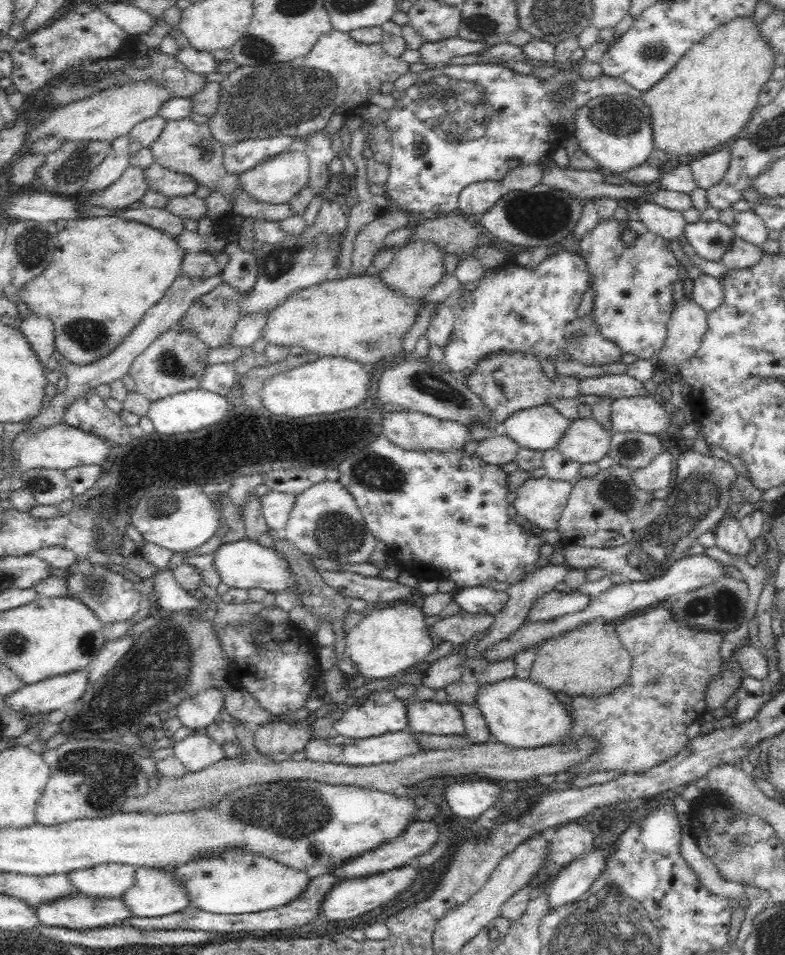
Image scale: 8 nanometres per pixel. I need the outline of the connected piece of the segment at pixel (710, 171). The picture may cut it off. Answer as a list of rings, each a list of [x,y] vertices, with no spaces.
[[[728,144],[716,148],[712,154],[692,160],[689,166],[697,188],[708,191],[720,182],[728,171],[730,160],[730,146]]]

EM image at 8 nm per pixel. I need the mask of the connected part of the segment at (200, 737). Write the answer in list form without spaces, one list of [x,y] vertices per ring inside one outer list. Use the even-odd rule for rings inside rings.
[[[195,733],[175,742],[174,756],[186,767],[186,771],[198,772],[226,759],[222,745],[212,740],[206,733]]]

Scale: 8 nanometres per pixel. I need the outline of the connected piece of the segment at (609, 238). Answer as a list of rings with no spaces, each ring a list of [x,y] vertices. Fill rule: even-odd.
[[[612,218],[612,220],[601,219],[597,226],[584,234],[579,240],[579,245],[581,256],[584,257],[590,274],[589,287],[594,289],[593,309],[590,315],[594,318],[597,331],[608,340],[615,342],[622,352],[634,354],[638,359],[652,360],[660,366],[656,352],[664,346],[667,337],[667,322],[675,308],[672,299],[673,284],[679,280],[682,270],[671,249],[670,241],[650,232],[640,220],[628,219],[618,222]],[[624,228],[636,231],[636,242],[632,246],[620,244],[620,235]]]

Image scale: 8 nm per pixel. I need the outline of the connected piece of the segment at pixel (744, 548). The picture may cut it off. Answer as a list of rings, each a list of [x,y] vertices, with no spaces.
[[[724,515],[718,521],[714,534],[715,546],[730,553],[730,555],[746,559],[753,548],[753,541],[747,537],[740,521],[734,515]]]

